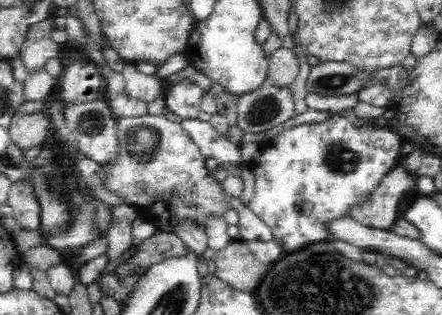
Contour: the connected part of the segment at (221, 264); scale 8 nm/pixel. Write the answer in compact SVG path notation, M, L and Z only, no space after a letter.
M232 241L214 256L215 275L232 288L255 294L270 266L261 263L244 241Z

